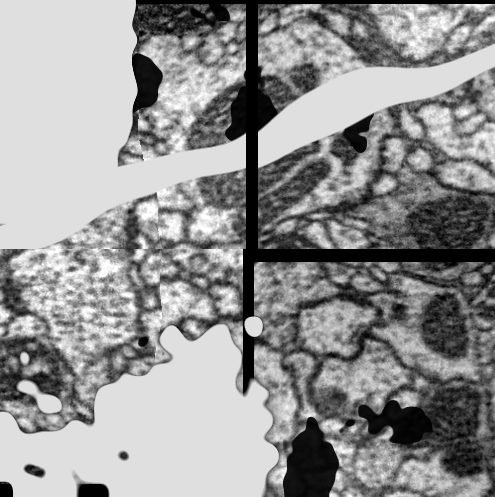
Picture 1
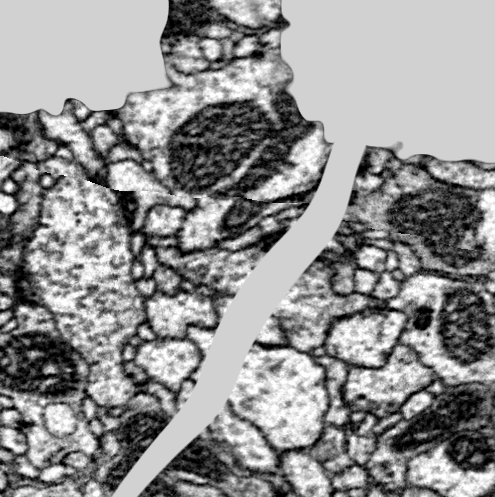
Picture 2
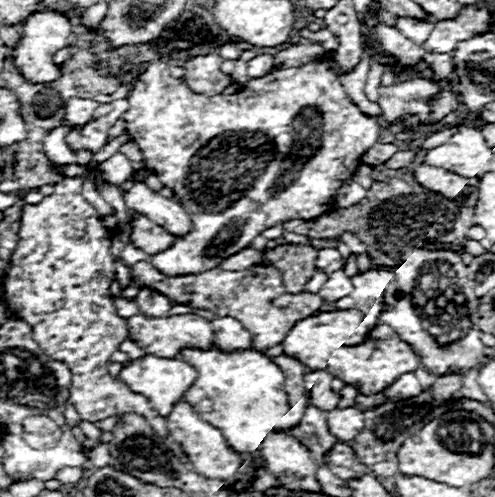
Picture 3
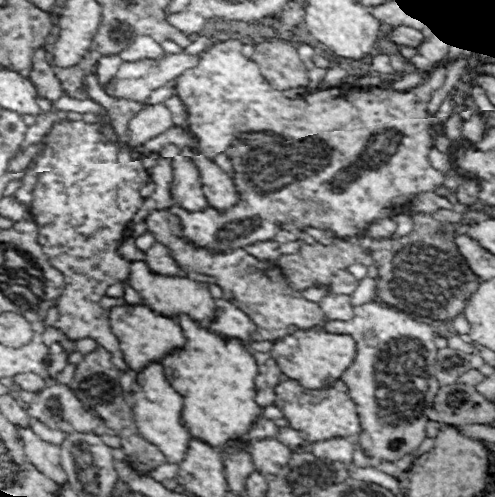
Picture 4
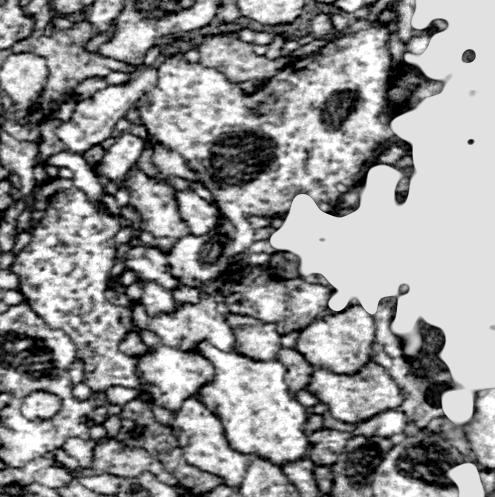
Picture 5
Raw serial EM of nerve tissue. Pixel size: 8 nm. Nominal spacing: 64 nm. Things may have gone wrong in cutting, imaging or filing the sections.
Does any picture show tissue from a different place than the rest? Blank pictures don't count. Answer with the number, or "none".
none

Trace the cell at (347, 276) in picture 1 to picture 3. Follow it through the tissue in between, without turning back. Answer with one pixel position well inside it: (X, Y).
(319, 279)

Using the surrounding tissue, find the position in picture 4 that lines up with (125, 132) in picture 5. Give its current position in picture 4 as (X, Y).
(156, 102)

